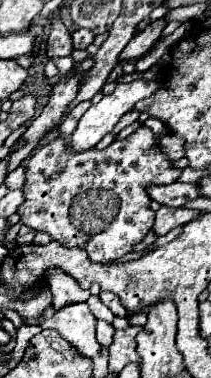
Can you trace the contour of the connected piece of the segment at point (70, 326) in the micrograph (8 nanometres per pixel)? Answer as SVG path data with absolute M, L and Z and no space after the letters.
M85 302L65 306L41 326L57 330L71 346L77 348L79 354L87 358L97 358L97 354L101 354L101 344L95 338L95 316Z

